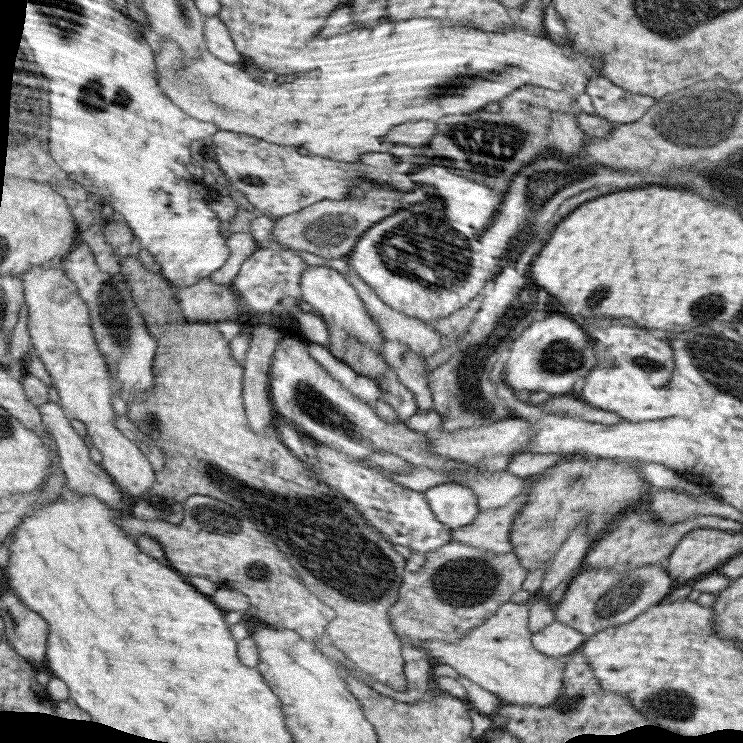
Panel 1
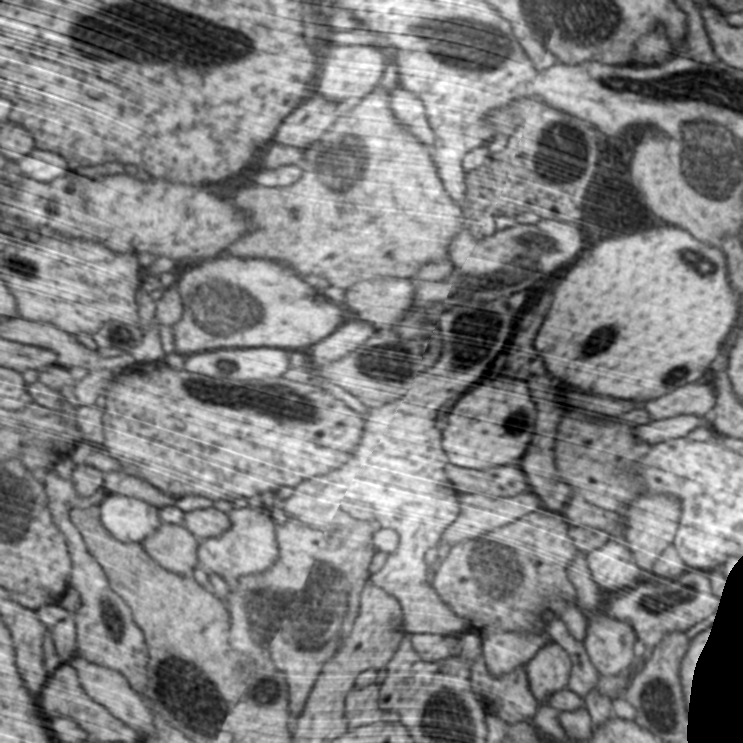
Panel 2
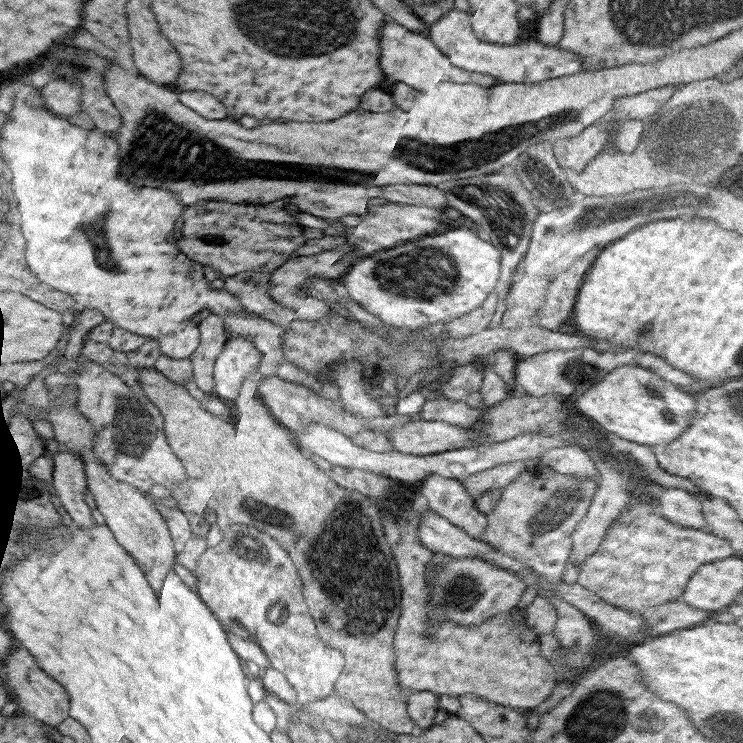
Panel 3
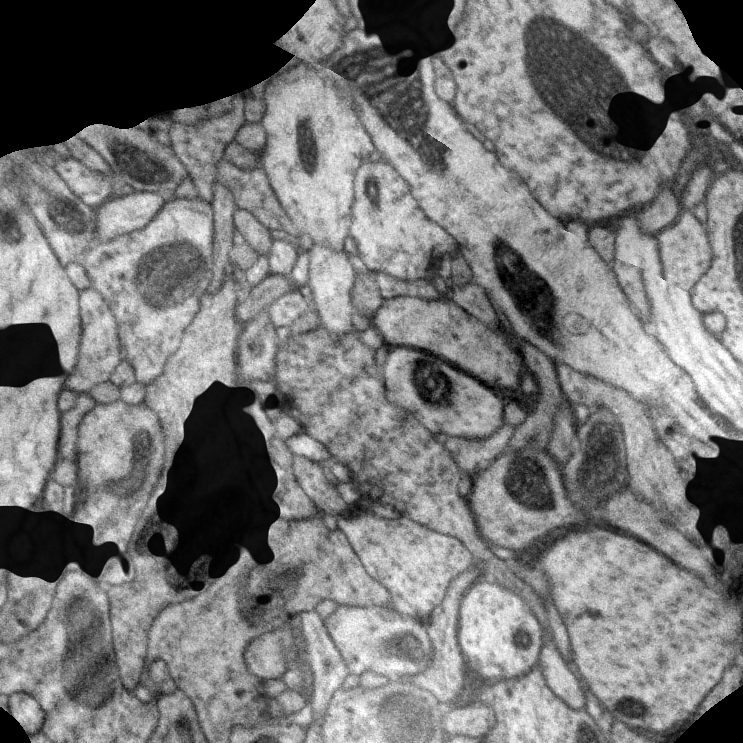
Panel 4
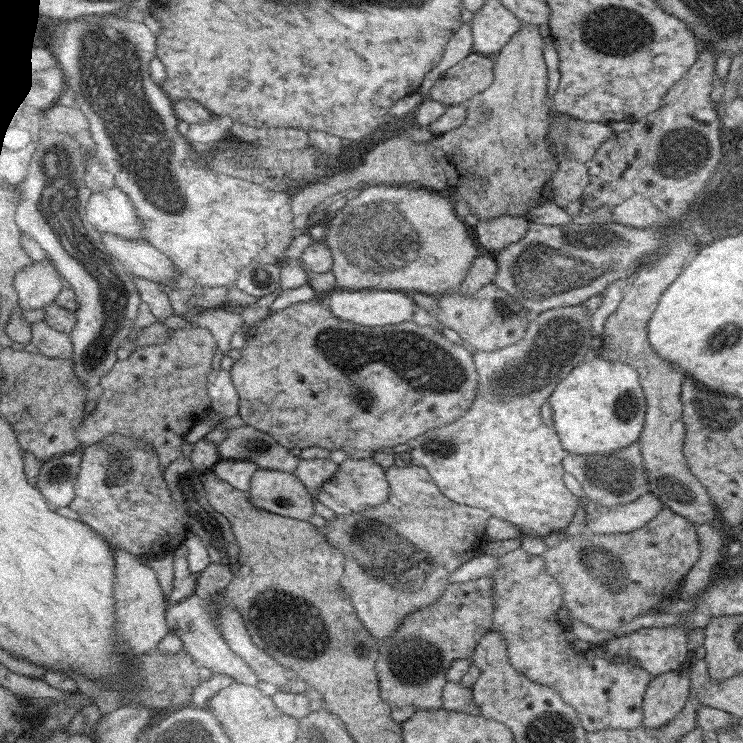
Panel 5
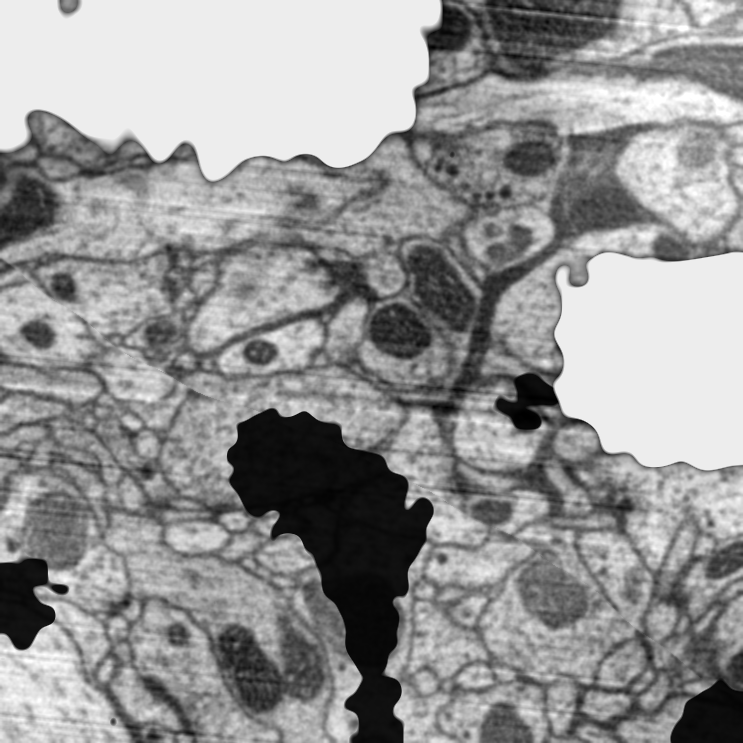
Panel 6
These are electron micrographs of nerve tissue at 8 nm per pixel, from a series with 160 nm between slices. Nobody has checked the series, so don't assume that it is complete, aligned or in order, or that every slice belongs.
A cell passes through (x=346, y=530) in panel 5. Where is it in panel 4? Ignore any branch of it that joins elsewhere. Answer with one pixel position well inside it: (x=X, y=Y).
(x=286, y=568)

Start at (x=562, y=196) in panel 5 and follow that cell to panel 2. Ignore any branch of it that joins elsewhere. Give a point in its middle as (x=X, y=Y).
(x=466, y=57)

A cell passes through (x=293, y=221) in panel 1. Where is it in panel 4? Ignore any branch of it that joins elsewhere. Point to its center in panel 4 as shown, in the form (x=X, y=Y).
(x=447, y=331)

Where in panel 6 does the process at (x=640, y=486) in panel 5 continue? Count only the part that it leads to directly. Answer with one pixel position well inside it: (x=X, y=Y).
(x=492, y=482)

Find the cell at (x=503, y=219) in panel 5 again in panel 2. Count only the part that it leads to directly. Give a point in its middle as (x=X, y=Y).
(x=386, y=301)

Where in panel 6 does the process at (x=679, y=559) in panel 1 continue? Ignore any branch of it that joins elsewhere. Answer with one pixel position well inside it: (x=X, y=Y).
(x=624, y=666)

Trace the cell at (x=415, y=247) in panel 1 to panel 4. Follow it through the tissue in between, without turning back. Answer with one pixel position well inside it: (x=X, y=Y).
(x=443, y=399)

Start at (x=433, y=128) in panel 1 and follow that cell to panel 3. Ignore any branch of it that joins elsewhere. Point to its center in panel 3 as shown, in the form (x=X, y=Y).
(x=429, y=197)

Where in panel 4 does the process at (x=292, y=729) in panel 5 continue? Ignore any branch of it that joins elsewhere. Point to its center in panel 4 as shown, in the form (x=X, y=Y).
(x=32, y=588)

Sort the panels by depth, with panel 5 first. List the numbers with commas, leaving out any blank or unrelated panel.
5, 2, 6, 4, 3, 1

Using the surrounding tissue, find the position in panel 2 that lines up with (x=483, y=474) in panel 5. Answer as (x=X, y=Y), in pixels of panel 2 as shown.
(x=367, y=484)

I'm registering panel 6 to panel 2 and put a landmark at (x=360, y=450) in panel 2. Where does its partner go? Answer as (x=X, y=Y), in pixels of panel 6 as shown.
(x=380, y=425)

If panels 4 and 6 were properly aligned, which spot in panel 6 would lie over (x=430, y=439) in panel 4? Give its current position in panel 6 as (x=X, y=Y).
(x=314, y=388)

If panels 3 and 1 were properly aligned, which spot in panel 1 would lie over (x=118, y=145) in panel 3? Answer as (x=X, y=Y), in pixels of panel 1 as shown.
(x=138, y=51)

